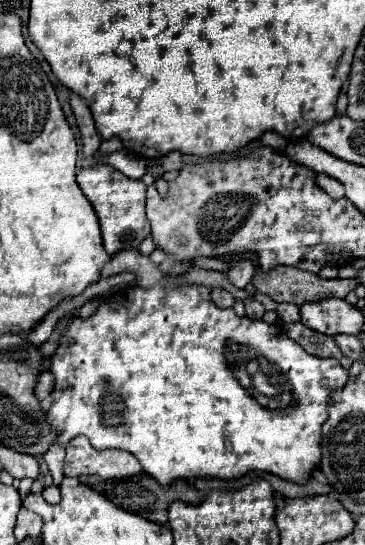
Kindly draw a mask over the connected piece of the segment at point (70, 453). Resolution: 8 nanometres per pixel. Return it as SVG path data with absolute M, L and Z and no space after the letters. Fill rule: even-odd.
M84 436L66 444L64 476L96 474L104 480L122 480L144 474L138 460L124 450L96 450Z

